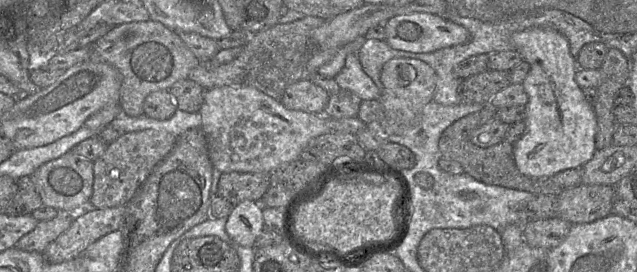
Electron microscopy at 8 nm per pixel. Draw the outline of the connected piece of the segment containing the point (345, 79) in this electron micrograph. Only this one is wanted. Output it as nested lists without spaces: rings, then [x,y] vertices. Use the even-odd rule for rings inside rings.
[[[358,53],[349,54],[342,70],[334,80],[340,88],[358,95],[361,100],[379,100],[381,91],[363,70]]]

